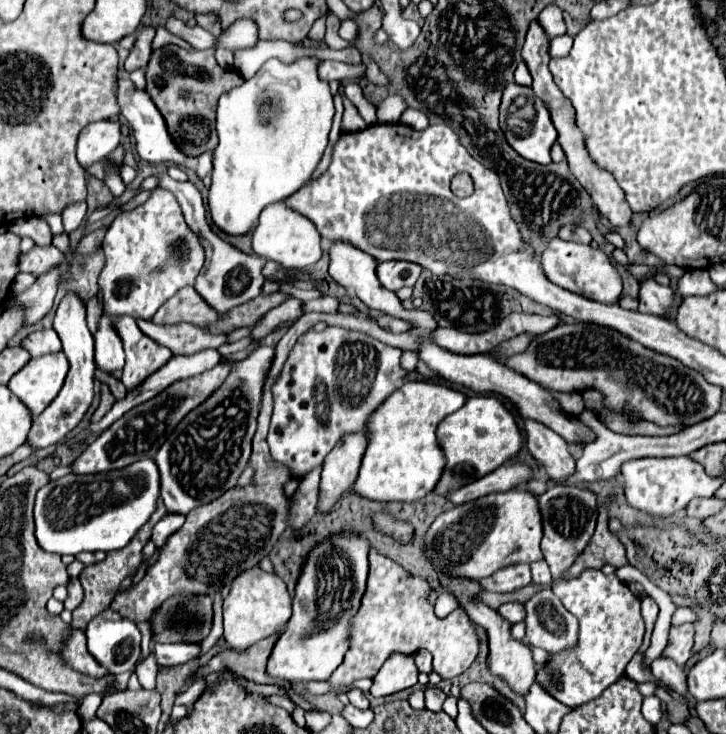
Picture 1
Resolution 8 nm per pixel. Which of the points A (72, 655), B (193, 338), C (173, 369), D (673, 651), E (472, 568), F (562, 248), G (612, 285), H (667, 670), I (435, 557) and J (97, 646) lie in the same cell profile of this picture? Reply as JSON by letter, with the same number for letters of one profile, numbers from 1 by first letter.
{"A":1,"B":2,"C":3,"D":4,"E":5,"F":6,"G":6,"H":7,"I":5,"J":8}

